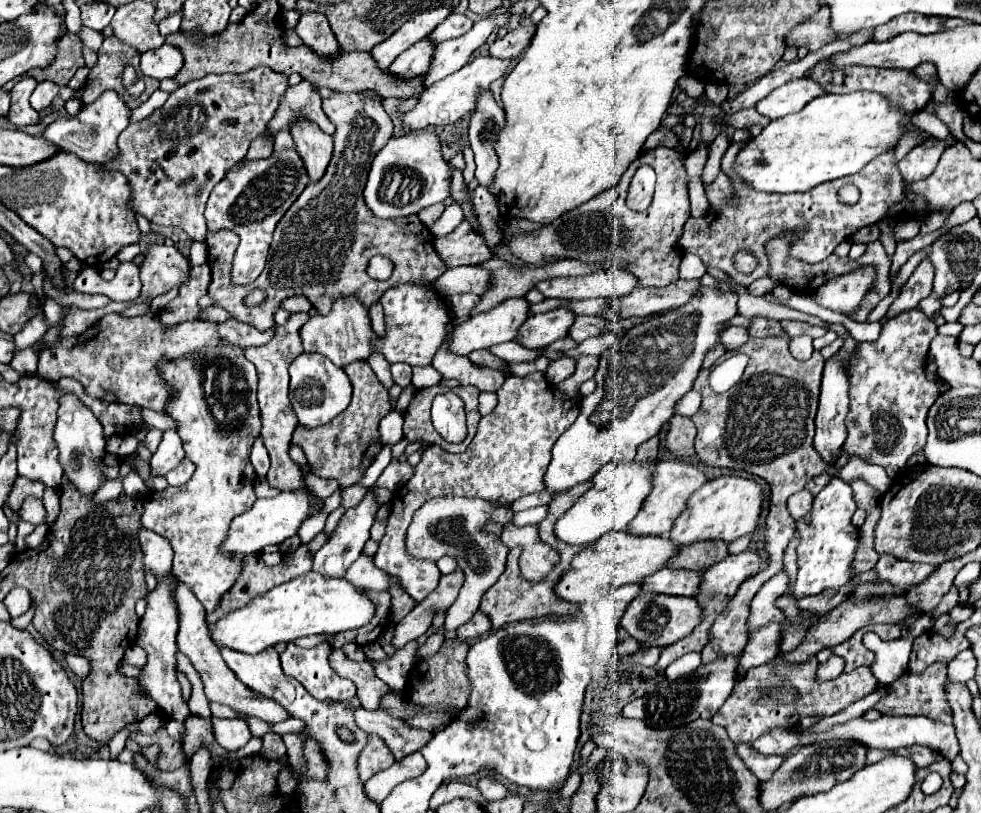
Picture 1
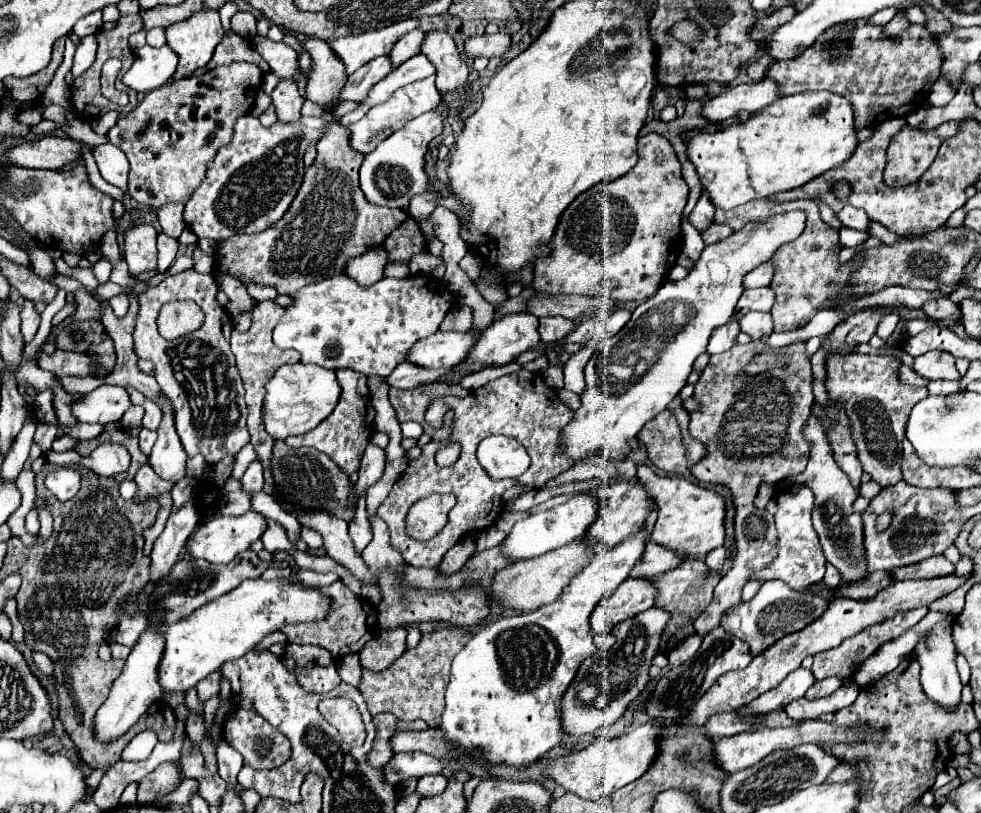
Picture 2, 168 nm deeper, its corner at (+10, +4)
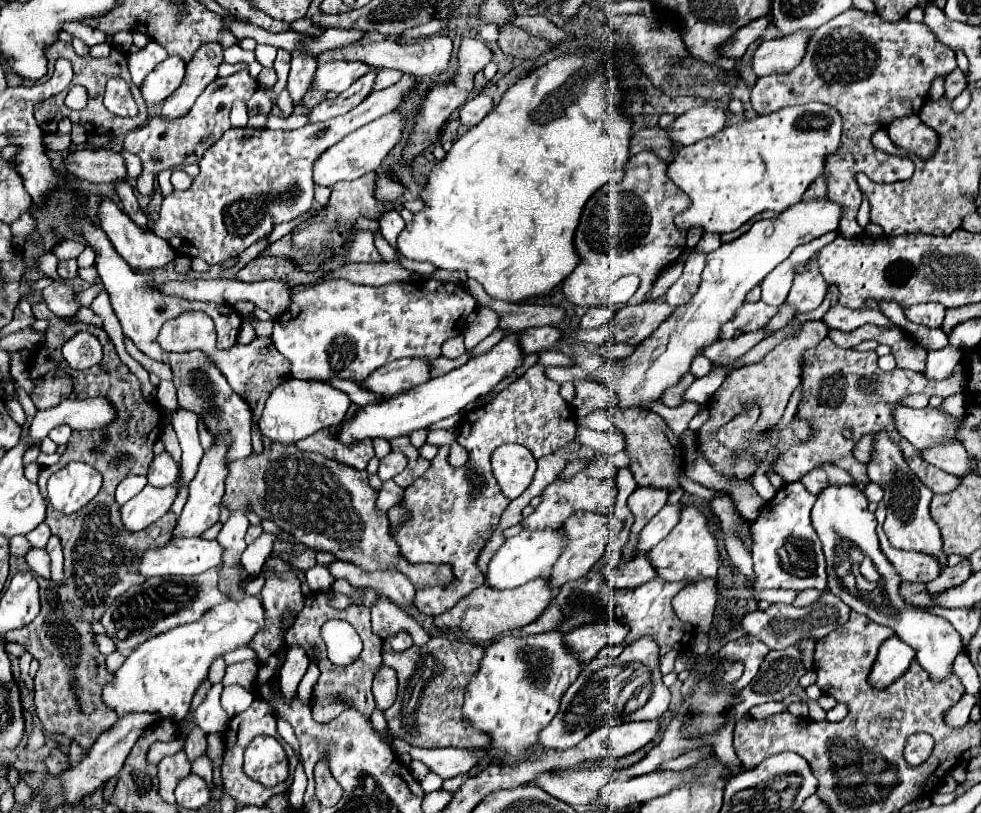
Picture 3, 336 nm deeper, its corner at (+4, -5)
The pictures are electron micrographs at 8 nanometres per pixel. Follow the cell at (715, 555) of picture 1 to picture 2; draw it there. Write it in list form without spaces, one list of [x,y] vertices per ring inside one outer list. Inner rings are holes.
[[[646,544],[646,550],[640,558],[638,564],[634,564],[630,578],[648,578],[648,576],[658,576],[662,572],[668,572],[670,568],[676,568],[682,560],[674,556],[668,548],[662,548],[660,544]]]

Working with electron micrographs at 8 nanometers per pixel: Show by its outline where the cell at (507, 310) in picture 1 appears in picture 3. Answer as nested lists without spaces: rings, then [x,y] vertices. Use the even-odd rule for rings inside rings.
[[[414,357],[414,359],[398,359],[376,369],[360,385],[368,387],[370,391],[382,397],[394,397],[428,381],[430,377],[432,377],[432,363]]]

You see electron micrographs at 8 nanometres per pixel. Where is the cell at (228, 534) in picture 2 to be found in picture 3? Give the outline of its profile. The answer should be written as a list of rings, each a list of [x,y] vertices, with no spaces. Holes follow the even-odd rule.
[[[174,539],[164,549],[146,551],[140,573],[146,577],[154,575],[200,575],[210,567],[220,565],[224,547],[216,539]]]

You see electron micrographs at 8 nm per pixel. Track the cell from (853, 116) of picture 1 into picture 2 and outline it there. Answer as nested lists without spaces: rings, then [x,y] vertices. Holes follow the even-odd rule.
[[[802,92],[784,96],[764,110],[750,116],[746,122],[732,122],[718,132],[700,132],[688,140],[686,156],[696,166],[702,188],[708,192],[710,202],[720,210],[732,210],[756,198],[768,198],[776,192],[794,190],[808,180],[820,176],[828,168],[846,162],[858,146],[854,114],[850,102],[832,92]]]

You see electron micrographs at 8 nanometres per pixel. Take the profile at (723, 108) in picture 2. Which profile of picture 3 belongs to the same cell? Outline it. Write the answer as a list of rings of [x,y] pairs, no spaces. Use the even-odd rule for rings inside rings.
[[[702,105],[676,117],[676,121],[666,131],[672,141],[692,145],[704,137],[716,135],[720,129],[726,127],[726,121],[728,121],[726,109],[714,105]]]

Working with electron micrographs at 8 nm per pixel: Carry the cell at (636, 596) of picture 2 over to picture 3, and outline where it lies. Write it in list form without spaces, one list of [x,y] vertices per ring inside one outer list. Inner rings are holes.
[[[600,621],[596,625],[582,625],[580,629],[572,629],[564,641],[578,653],[584,663],[590,663],[598,651],[612,639],[618,639],[620,633],[628,635],[628,629],[624,629],[620,621]]]

